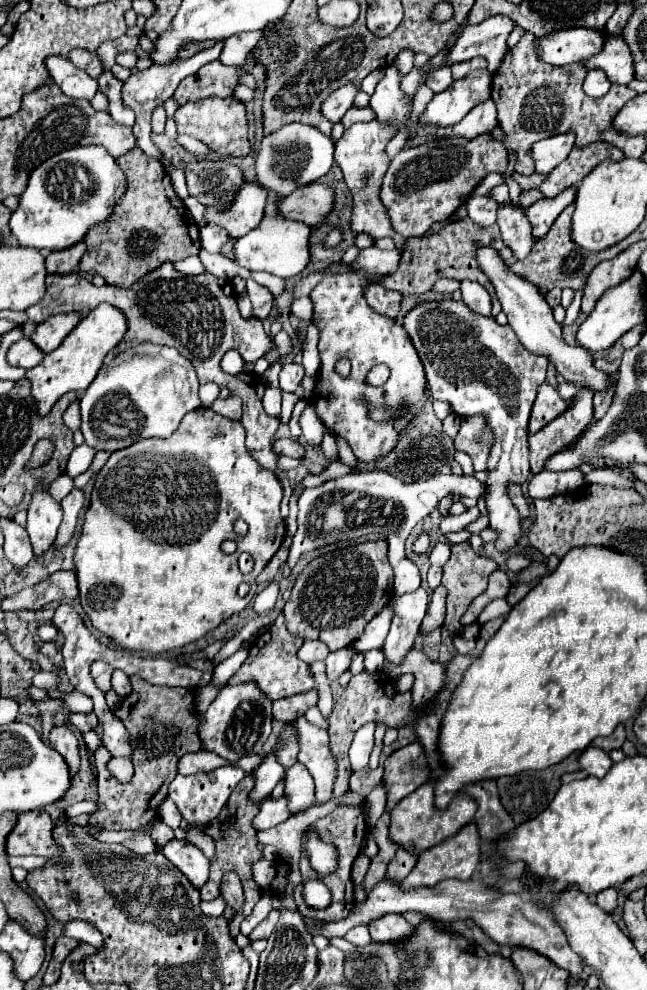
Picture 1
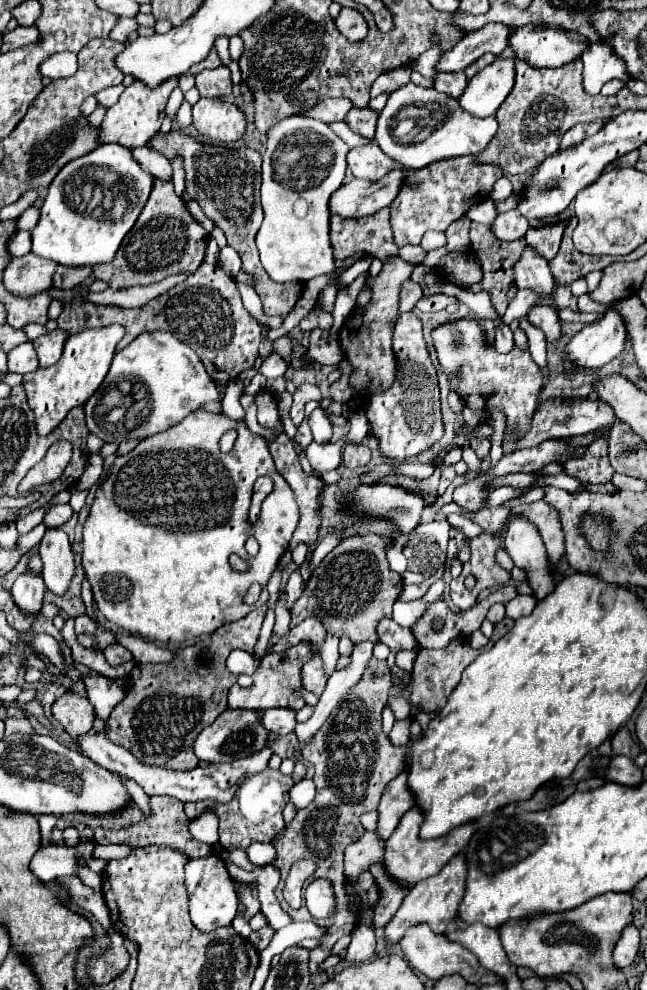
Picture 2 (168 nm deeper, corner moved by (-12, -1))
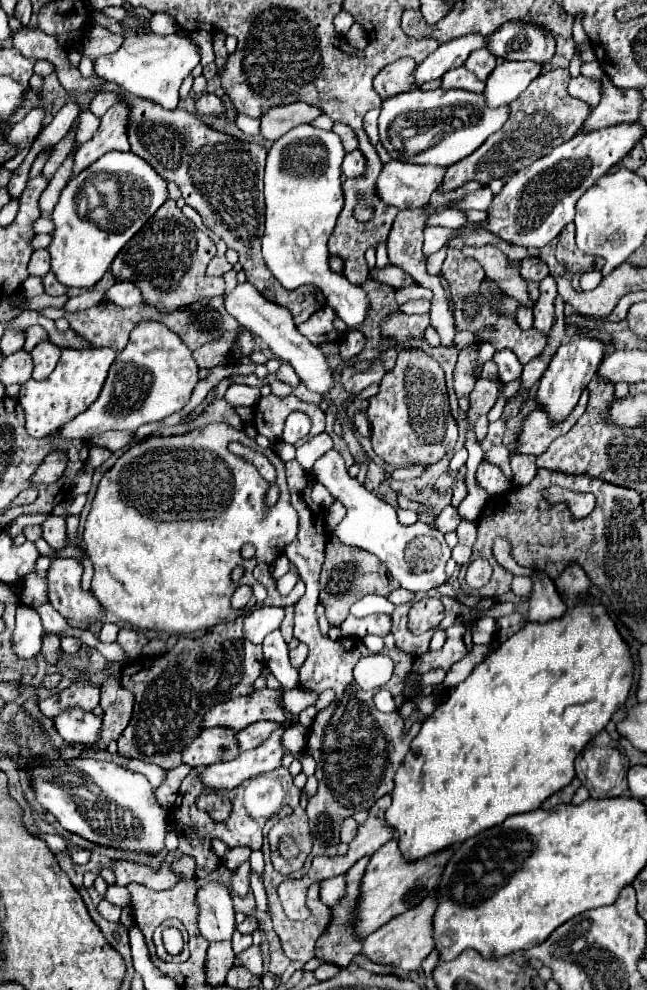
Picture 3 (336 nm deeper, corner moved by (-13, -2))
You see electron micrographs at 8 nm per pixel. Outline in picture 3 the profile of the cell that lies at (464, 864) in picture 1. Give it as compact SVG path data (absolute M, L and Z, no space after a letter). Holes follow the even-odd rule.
M435 892L425 898L417 908L401 914L399 918L393 918L393 922L387 922L385 926L381 926L381 930L375 930L375 934L369 934L363 940L363 950L361 954L365 954L365 958L369 958L371 962L377 964L391 964L397 966L405 972L413 972L417 970L423 960L431 954L433 950L433 912L435 912Z

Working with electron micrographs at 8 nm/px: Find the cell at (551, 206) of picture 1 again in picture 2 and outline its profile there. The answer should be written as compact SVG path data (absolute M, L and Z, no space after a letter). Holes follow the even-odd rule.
M568 221L530 227L528 233L526 233L526 243L532 245L546 259L552 259L556 255L558 247L560 247L560 239L562 239L562 233L564 233L566 225L568 225Z

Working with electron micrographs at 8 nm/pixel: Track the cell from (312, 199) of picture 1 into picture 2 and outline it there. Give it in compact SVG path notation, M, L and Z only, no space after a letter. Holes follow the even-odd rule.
M402 167L390 171L386 177L374 183L364 179L352 179L350 183L336 189L336 193L332 193L330 215L366 217L380 211L396 199L402 179Z

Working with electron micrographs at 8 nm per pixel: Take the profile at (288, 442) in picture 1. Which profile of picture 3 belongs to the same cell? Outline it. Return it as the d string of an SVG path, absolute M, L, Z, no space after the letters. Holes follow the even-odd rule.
M329 450L325 456L321 456L315 466L311 468L311 474L317 482L321 482L345 508L347 516L343 522L333 530L333 534L347 546L355 546L361 550L367 550L375 554L391 572L395 580L405 590L411 592L427 592L431 588L437 588L447 582L445 564L451 556L451 550L445 544L445 538L439 530L425 522L417 522L413 526L403 526L397 520L395 508L369 492L363 484L353 480L347 470L341 454L337 450ZM413 542L413 548L411 548Z

